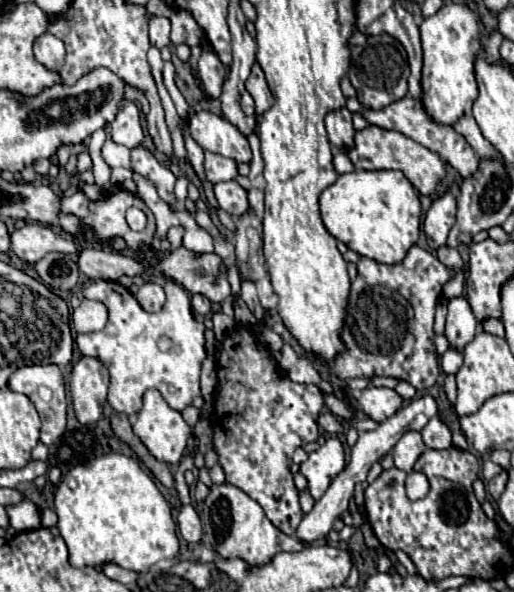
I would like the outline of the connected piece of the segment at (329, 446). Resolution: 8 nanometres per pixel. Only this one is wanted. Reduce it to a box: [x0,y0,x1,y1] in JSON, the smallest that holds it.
[300,439,344,499]

